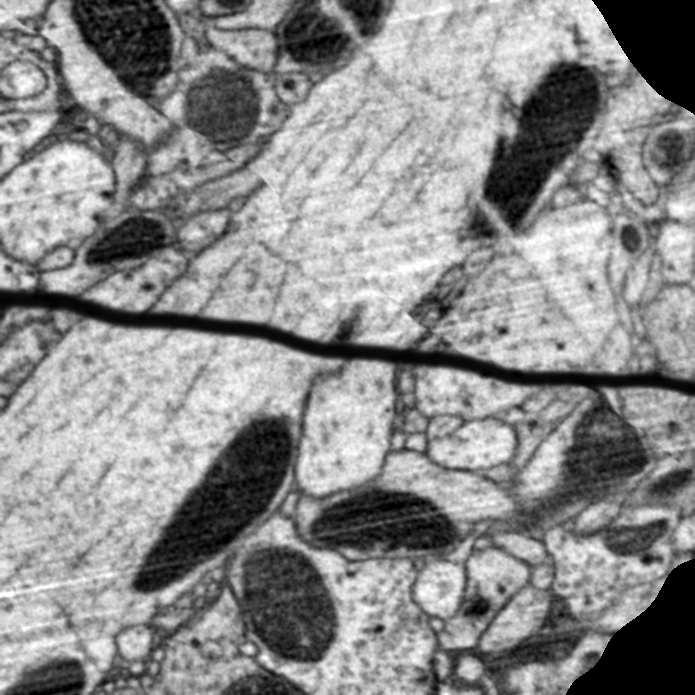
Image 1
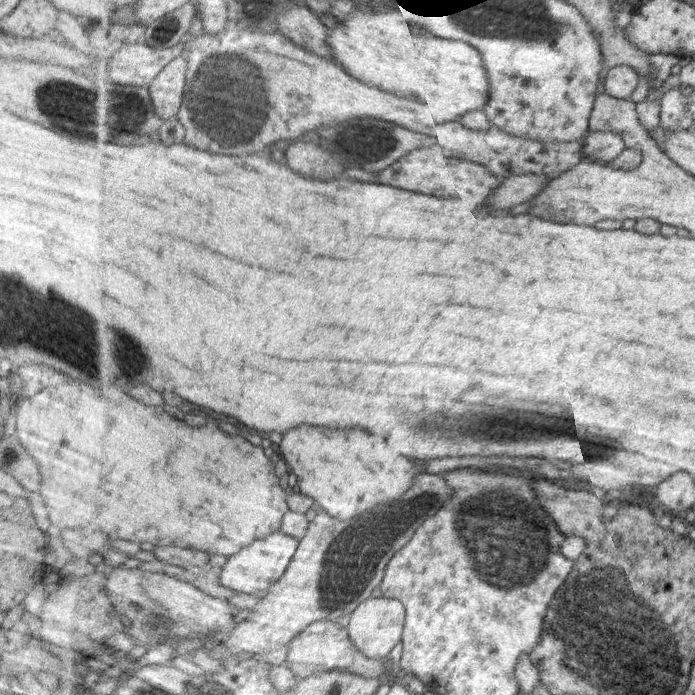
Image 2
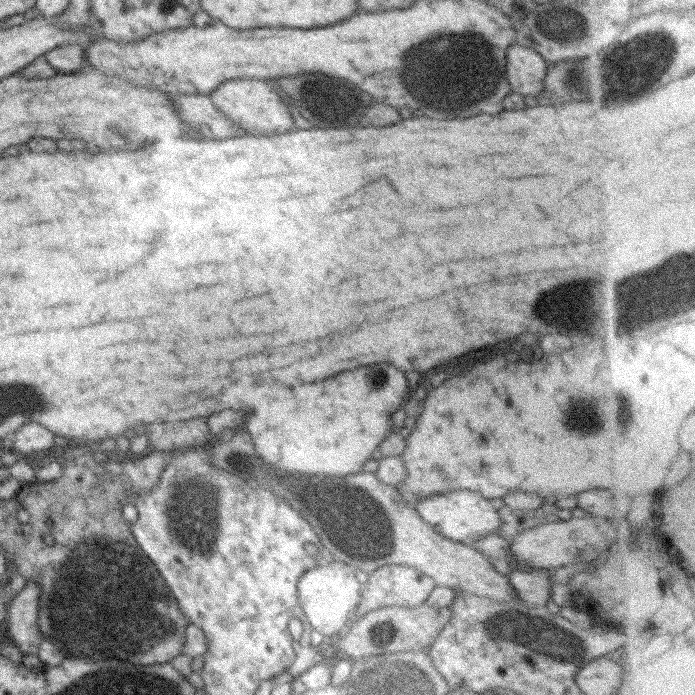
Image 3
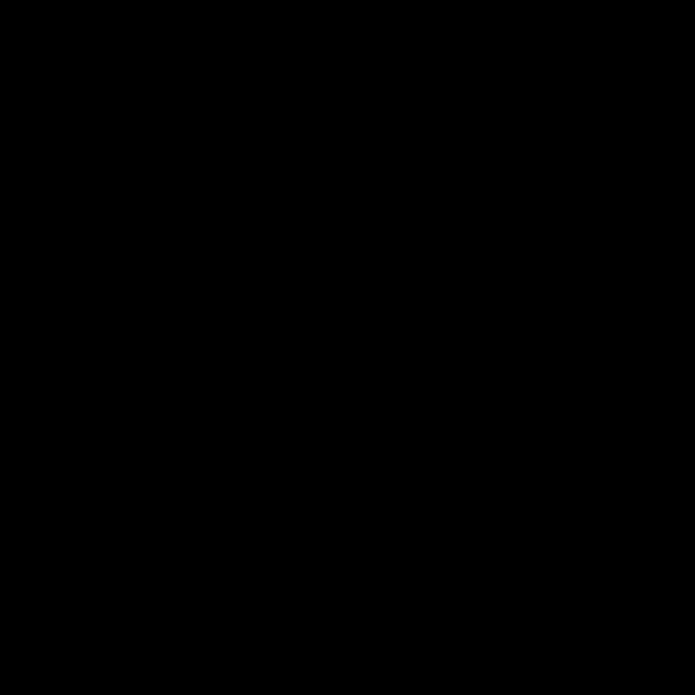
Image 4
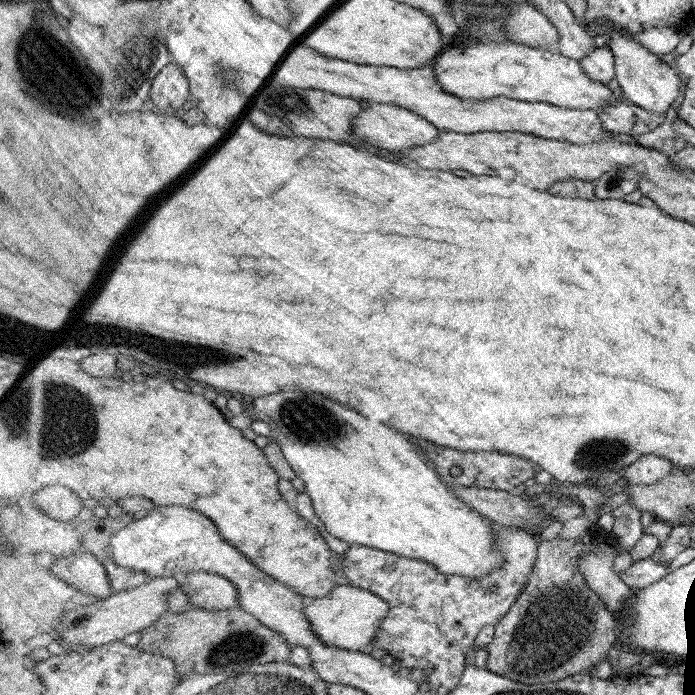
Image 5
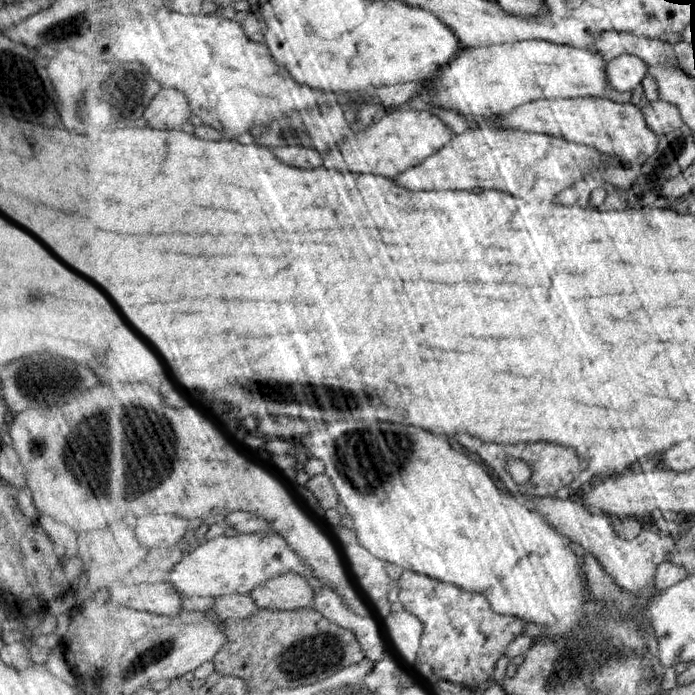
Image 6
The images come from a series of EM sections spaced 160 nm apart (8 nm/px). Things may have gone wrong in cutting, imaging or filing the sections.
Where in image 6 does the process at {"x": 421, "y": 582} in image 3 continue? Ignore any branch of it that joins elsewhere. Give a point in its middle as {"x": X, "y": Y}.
{"x": 290, "y": 592}

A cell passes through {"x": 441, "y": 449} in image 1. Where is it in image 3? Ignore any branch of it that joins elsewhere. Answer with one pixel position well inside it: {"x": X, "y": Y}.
{"x": 463, "y": 515}

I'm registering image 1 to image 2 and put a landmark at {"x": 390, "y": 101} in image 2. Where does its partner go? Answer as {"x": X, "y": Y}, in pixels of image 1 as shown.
{"x": 106, "y": 215}

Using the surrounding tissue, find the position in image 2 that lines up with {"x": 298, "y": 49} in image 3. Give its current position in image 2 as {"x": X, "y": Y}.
{"x": 372, "y": 100}

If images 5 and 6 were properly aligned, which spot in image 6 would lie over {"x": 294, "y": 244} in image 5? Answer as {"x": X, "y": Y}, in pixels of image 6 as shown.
{"x": 345, "y": 275}

